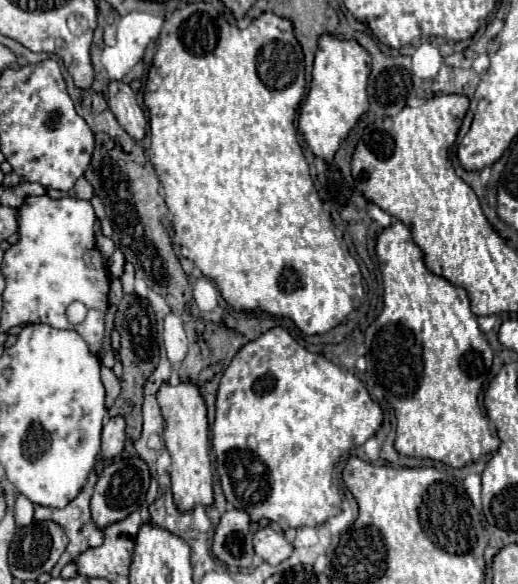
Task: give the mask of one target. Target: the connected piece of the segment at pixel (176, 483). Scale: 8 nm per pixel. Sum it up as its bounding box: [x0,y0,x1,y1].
[157,380,213,510]

